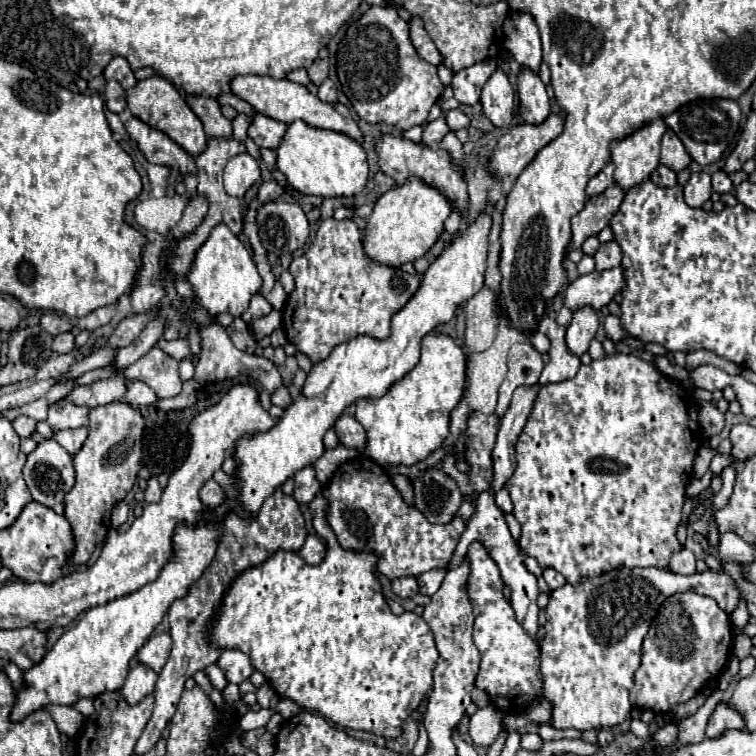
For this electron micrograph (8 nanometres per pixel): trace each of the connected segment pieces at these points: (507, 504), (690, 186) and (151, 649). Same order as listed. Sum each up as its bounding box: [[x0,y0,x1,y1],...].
[[494,488,512,512],[684,172,712,208],[134,632,172,672]]

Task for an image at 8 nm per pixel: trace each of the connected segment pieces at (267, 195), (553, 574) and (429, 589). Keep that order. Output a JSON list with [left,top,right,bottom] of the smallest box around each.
[[258,180,282,204],[544,568,566,590],[416,568,446,596]]

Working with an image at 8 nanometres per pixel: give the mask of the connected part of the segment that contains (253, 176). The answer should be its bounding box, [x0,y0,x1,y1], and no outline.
[224,154,260,198]

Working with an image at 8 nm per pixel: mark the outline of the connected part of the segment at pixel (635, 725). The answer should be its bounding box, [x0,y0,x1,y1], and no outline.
[630,718,652,740]

